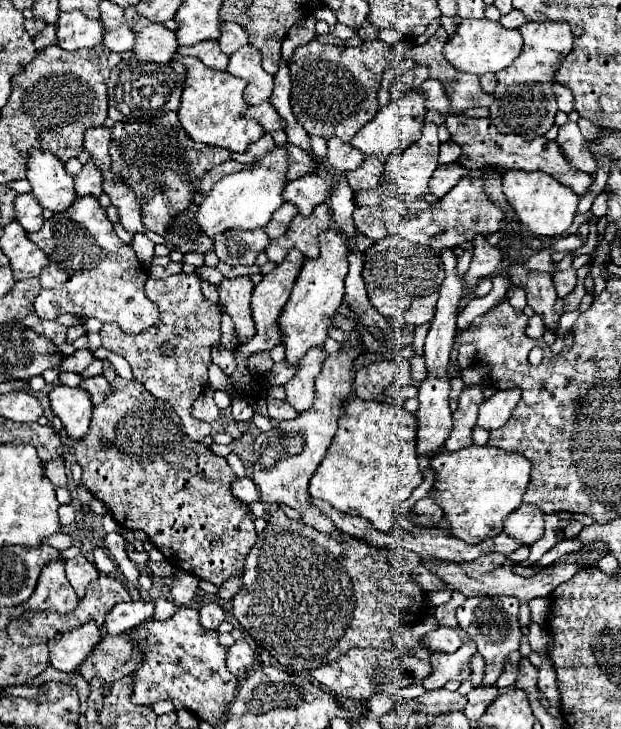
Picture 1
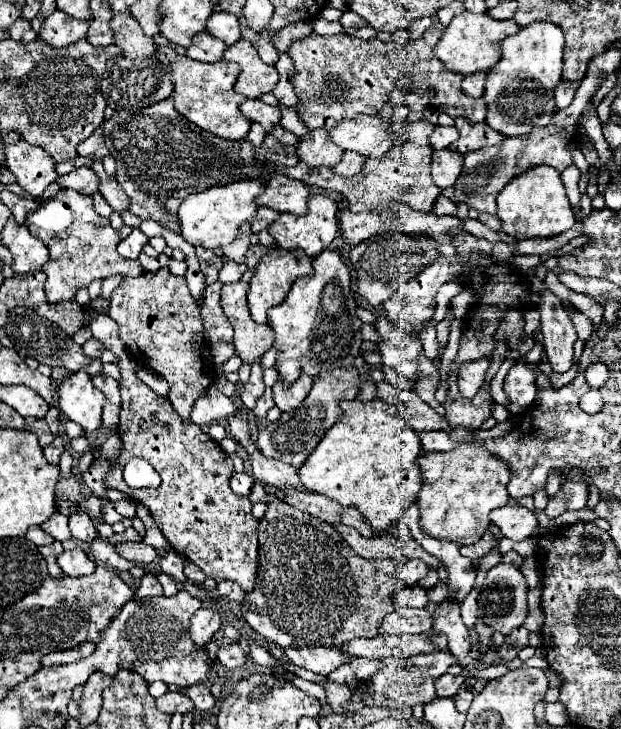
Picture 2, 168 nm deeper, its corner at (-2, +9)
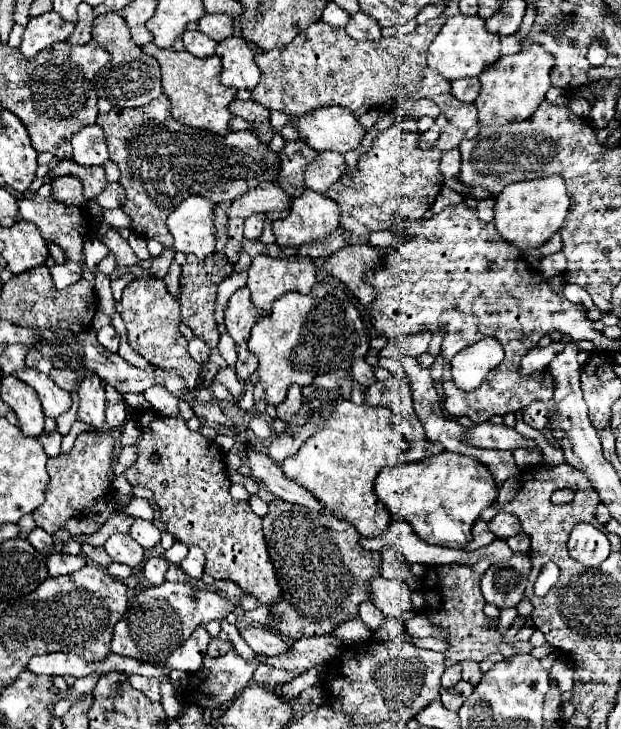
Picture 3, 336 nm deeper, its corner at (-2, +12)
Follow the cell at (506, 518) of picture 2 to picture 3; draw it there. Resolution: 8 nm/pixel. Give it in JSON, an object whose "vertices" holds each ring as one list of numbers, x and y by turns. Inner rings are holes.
{"vertices":[[499,512,499,514,489,522,489,530,491,530,497,538,501,538,501,540,507,540,509,536,515,536,517,532,521,532,517,516,511,516,511,514,507,514,507,512]]}

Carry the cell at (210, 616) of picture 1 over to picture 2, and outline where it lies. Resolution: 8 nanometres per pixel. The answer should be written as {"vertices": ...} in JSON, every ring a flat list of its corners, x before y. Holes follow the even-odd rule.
{"vertices":[[201,607,193,617,191,617,191,639,195,641,195,645,205,647,211,637,219,631,221,627,221,615,217,609,211,607]]}

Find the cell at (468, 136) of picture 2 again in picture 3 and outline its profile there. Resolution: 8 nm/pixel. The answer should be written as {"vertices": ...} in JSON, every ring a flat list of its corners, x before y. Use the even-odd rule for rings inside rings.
{"vertices":[[441,132,439,134,439,138,435,140,435,148,439,148,439,150,443,150,443,152,447,152,447,150,451,150,451,148,457,148,457,144,463,140,463,134,461,132]]}

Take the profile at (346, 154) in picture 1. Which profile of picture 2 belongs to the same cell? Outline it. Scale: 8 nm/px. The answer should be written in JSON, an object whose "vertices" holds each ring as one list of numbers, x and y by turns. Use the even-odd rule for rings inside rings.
{"vertices":[[313,129,303,137,303,141,297,143,299,159,311,167,335,167,343,153,345,151,331,141,327,129]]}

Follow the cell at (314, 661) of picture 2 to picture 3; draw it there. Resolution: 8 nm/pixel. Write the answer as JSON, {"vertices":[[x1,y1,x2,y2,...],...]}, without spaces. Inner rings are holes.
{"vertices":[[239,626,239,634,257,654,279,656,279,654,287,652,287,648,289,648,287,642,283,642,277,634,271,634,271,630,263,628,263,626]]}

